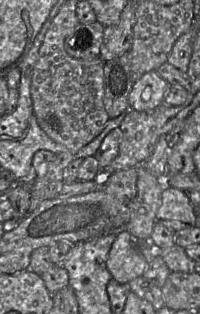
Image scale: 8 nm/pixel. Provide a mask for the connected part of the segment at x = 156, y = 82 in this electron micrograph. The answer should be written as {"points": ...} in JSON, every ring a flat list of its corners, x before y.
{"points":[[150,71,134,82,128,96,129,109,149,111,163,104,169,84,157,72]]}

